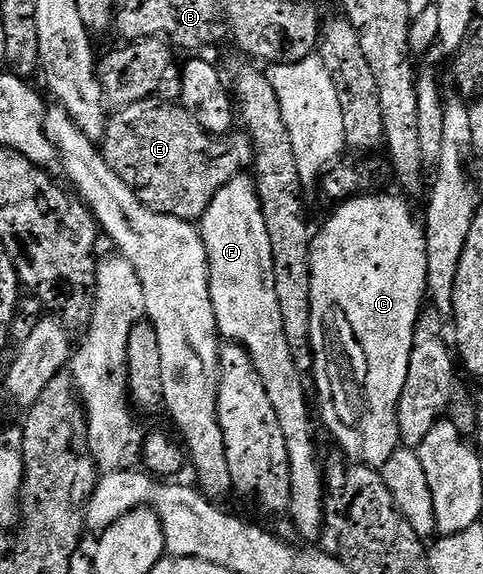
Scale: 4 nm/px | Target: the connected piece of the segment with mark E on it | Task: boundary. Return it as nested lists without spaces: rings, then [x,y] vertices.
[[[148,99],[146,101],[139,101],[136,105],[124,105],[118,111],[119,114],[112,116],[107,123],[107,133],[103,136],[101,142],[101,152],[107,165],[117,175],[121,175],[121,179],[125,183],[129,183],[129,187],[134,189],[137,196],[153,211],[164,213],[165,215],[173,215],[179,221],[189,221],[192,223],[198,222],[205,215],[205,211],[209,207],[209,203],[213,199],[213,195],[217,195],[217,191],[221,191],[221,187],[225,187],[225,183],[229,183],[229,179],[240,176],[250,166],[247,160],[247,145],[243,145],[243,141],[229,141],[234,157],[231,161],[227,161],[227,165],[223,165],[223,161],[215,161],[215,165],[207,165],[207,149],[211,149],[211,145],[207,145],[207,139],[210,133],[201,128],[197,122],[186,112],[186,110],[179,103],[174,100],[171,101],[155,101],[156,99]]]

